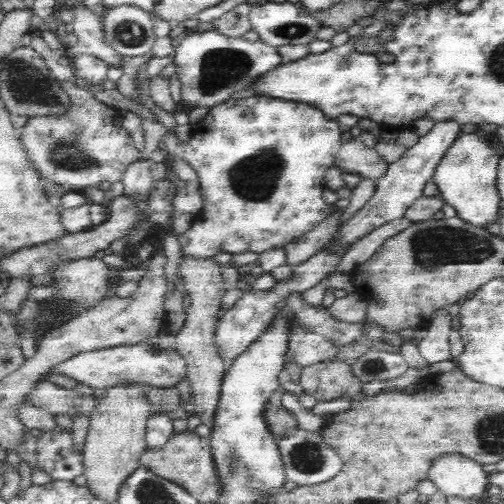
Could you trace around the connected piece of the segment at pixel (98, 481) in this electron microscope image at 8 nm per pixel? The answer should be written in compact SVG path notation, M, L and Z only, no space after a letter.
M118 384L112 388L106 388L103 398L98 399L98 406L89 417L88 436L84 442L83 448L83 464L84 476L86 476L86 487L90 489L90 493L106 503L117 503L119 493L126 483L126 480L141 465L140 460L142 454L146 451L145 432L147 420L151 416L152 408L150 406L147 390L151 386L143 384Z

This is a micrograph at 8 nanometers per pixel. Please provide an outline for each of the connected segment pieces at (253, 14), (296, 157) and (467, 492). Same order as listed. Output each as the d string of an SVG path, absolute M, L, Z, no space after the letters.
M284 2L284 4L264 4L264 6L252 6L250 8L250 22L252 32L260 34L260 38L266 44L274 44L274 48L292 44L297 46L310 44L316 40L316 34L322 28L323 23L312 18L313 14L306 14L296 4Z
M260 95L230 98L214 105L185 143L167 132L162 137L163 150L167 156L181 156L197 172L204 199L204 210L197 213L189 229L179 235L183 254L196 260L212 259L220 252L260 254L282 248L317 227L331 212L321 194L325 189L326 171L334 166L343 144L342 134L338 120L326 119L315 106Z
M447 453L433 462L428 479L441 494L471 501L487 495L490 475L476 461Z

